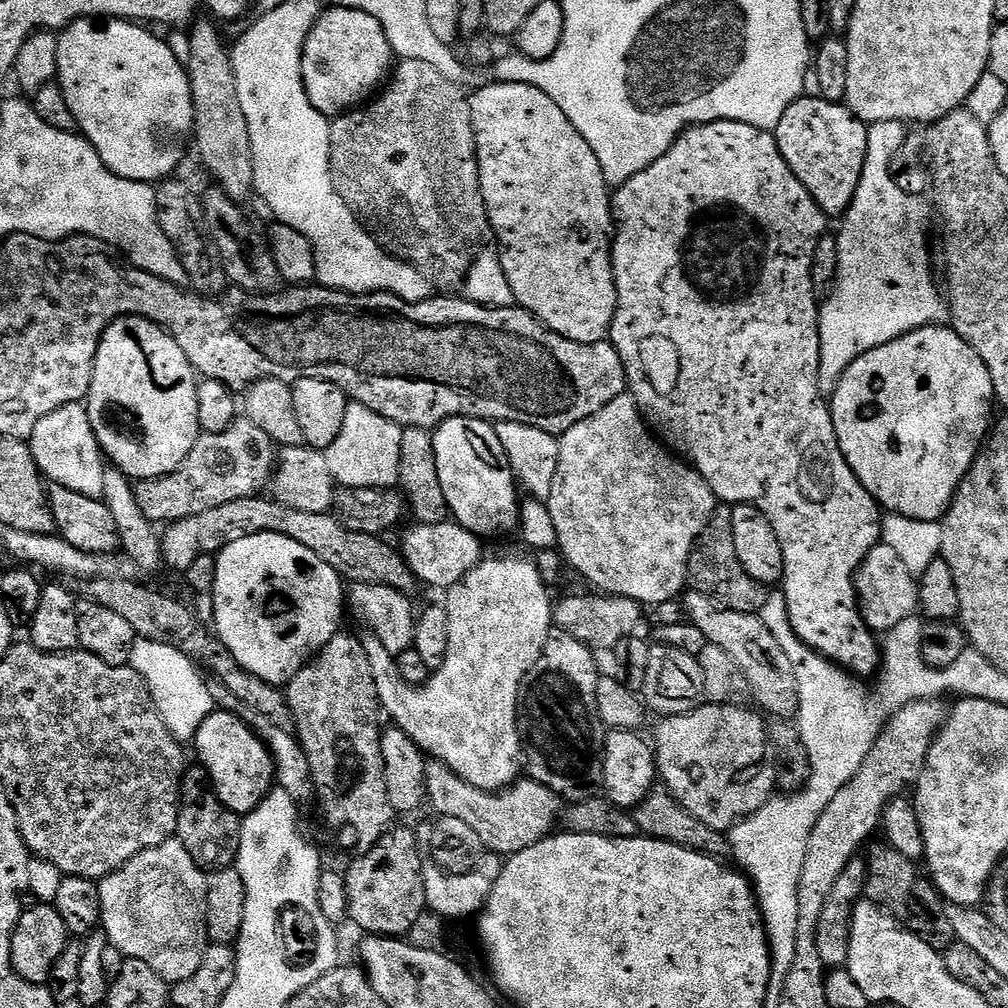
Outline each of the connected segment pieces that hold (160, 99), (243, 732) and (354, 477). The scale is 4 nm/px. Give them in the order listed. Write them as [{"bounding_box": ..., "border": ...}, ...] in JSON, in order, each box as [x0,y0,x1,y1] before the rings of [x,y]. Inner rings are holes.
[{"bounding_box":[56,19,194,184],"border":[[[105,19],[103,22],[75,20],[75,22],[63,29],[58,36],[58,70],[56,71],[56,80],[62,90],[62,94],[66,94],[66,106],[70,106],[70,110],[74,114],[79,135],[92,143],[98,158],[102,158],[102,162],[115,176],[121,176],[127,180],[137,180],[143,184],[169,179],[175,173],[172,171],[183,162],[184,151],[187,148],[189,151],[190,141],[194,136],[192,131],[194,126],[194,102],[190,94],[188,69],[182,63],[181,57],[180,60],[176,57],[175,50],[166,41],[159,40],[152,32],[155,31],[149,30],[139,23],[127,20]]]},{"bounding_box":[194,710,274,818],"border":[[[214,710],[196,731],[194,741],[199,763],[205,772],[212,790],[224,807],[243,818],[253,812],[274,787],[272,756],[259,736],[244,723],[237,713]]]},{"bounding_box":[326,402,402,488],"border":[[[352,402],[346,410],[346,422],[342,422],[342,434],[334,438],[334,442],[326,449],[330,462],[330,474],[337,485],[346,488],[392,488],[399,478],[399,447],[402,446],[402,429],[399,424],[390,422],[374,410]]]}]

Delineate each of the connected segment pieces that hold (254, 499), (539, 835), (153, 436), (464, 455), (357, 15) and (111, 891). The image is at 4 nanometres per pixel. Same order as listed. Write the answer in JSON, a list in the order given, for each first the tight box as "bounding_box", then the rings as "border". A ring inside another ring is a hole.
[{"bounding_box":[160,495,418,598],"border":[[[263,495],[242,498],[238,502],[226,502],[226,506],[214,506],[214,510],[194,514],[194,518],[176,520],[163,529],[160,552],[167,567],[172,567],[178,574],[184,574],[200,555],[215,557],[223,548],[230,546],[230,542],[238,542],[238,538],[263,532],[294,538],[294,542],[306,546],[306,550],[314,550],[314,554],[318,554],[318,558],[322,558],[326,566],[330,566],[341,578],[352,584],[386,586],[409,598],[415,597],[416,588],[418,589],[416,575],[410,570],[403,555],[387,544],[387,539],[358,534],[358,530],[346,530],[346,526],[342,526],[329,513],[306,514],[306,510],[282,506],[277,500]]]},{"bounding_box":[426,762,562,858],"border":[[[432,762],[428,764],[426,774],[427,803],[432,803],[437,817],[459,818],[466,822],[478,838],[482,838],[485,849],[489,853],[499,854],[507,858],[516,852],[534,846],[539,840],[553,835],[555,826],[562,816],[562,801],[546,786],[531,778],[517,779],[516,783],[498,792],[478,790],[478,786],[470,786],[458,774],[454,774],[445,764]]]},{"bounding_box":[86,316,202,482],"border":[[[122,316],[119,320],[115,320],[104,331],[104,337],[100,339],[100,345],[96,351],[96,361],[94,362],[94,374],[92,375],[86,401],[86,407],[90,414],[90,426],[98,438],[105,461],[133,482],[137,480],[156,480],[159,476],[169,476],[174,470],[178,470],[178,466],[182,466],[186,454],[190,454],[190,450],[194,450],[194,442],[198,442],[198,438],[202,435],[198,418],[197,385],[198,373],[190,366],[186,354],[182,354],[182,346],[178,346],[178,342],[174,342],[174,338],[170,338],[168,332],[163,332],[157,324],[141,316]]]},{"bounding_box":[432,416,521,540],"border":[[[459,416],[444,420],[433,431],[432,440],[438,479],[453,521],[482,540],[517,529],[521,509],[518,482],[493,425]]]},{"bounding_box":[302,7,394,118],"border":[[[329,7],[321,13],[304,43],[302,78],[306,98],[310,98],[310,106],[314,106],[314,110],[329,118],[345,115],[349,110],[355,110],[365,102],[371,101],[393,68],[394,53],[385,30],[376,18],[362,10]]]},{"bounding_box":[99,838,208,985],"border":[[[175,838],[162,842],[162,846],[154,846],[150,850],[142,850],[130,862],[126,862],[116,872],[111,872],[99,881],[102,898],[102,931],[108,935],[108,942],[122,950],[129,960],[146,962],[150,970],[154,970],[169,985],[190,978],[190,974],[202,966],[202,954],[208,949],[208,876],[205,869],[199,868],[190,858],[186,846]]]}]

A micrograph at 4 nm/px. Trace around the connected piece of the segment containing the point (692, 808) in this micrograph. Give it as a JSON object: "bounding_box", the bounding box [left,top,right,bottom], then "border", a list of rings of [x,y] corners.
{"bounding_box":[654,703,777,833],"border":[[[705,703],[685,716],[666,716],[659,721],[654,739],[656,770],[663,787],[687,812],[706,826],[727,833],[729,828],[757,812],[777,791],[776,757],[770,747],[768,724],[759,711],[751,707],[735,708]]]}

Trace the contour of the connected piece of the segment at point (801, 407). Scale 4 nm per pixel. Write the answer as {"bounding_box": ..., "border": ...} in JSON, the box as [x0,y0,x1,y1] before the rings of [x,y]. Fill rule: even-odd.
{"bounding_box":[610,119,882,678],"border":[[[729,119],[710,122],[709,124],[695,124],[692,128],[687,128],[685,132],[680,134],[678,139],[672,141],[670,150],[666,150],[666,154],[662,154],[662,158],[658,158],[658,162],[648,164],[646,170],[634,174],[634,178],[624,181],[623,184],[619,185],[619,187],[611,193],[611,197],[612,223],[614,225],[612,273],[616,279],[616,313],[612,319],[610,342],[618,350],[618,358],[622,358],[622,366],[626,370],[626,378],[628,379],[627,395],[634,398],[634,402],[640,407],[641,416],[644,417],[648,427],[652,429],[653,433],[655,433],[677,457],[683,458],[687,463],[691,464],[692,467],[696,469],[697,474],[708,483],[717,501],[723,502],[728,506],[735,506],[737,504],[749,504],[750,506],[754,506],[764,515],[766,522],[770,522],[770,526],[774,526],[774,534],[778,534],[778,546],[782,546],[782,558],[784,559],[782,591],[786,598],[786,610],[790,618],[790,626],[794,630],[794,634],[797,638],[806,646],[810,646],[814,649],[819,656],[824,656],[828,660],[831,660],[836,667],[843,668],[845,672],[857,678],[873,677],[880,666],[882,648],[878,643],[877,633],[866,626],[866,622],[860,613],[860,602],[856,599],[856,571],[862,566],[866,554],[870,554],[870,550],[874,550],[874,546],[881,543],[882,516],[880,520],[880,515],[882,515],[882,509],[880,505],[876,503],[873,496],[862,486],[862,482],[858,482],[854,470],[850,470],[850,466],[842,454],[840,443],[836,437],[834,422],[832,421],[832,409],[829,401],[826,399],[825,393],[818,386],[820,366],[822,363],[822,308],[818,303],[818,297],[812,285],[812,263],[814,262],[814,250],[818,246],[818,242],[829,231],[829,217],[825,216],[824,211],[818,206],[818,202],[814,202],[814,198],[808,193],[806,186],[802,186],[802,182],[798,182],[798,178],[794,178],[794,170],[790,170],[790,166],[786,166],[786,158],[782,158],[782,150],[778,150],[778,142],[772,132],[763,132],[763,130],[755,128],[752,124]]]}

